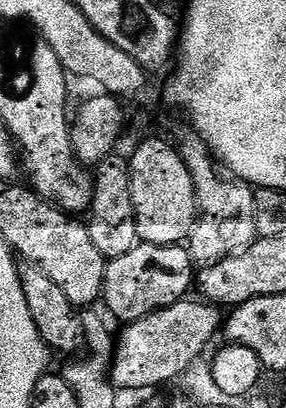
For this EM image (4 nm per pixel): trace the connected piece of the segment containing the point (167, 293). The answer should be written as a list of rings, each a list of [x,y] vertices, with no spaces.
[[[140,242],[139,247],[125,253],[125,257],[108,262],[101,303],[111,310],[112,320],[120,319],[123,325],[136,323],[154,311],[184,302],[188,298],[187,290],[190,287],[192,290],[196,275],[196,264],[186,246],[166,247]]]

